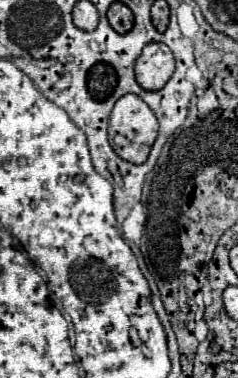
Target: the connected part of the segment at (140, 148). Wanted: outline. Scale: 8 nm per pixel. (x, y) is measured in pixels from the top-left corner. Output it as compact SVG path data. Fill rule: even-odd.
M124 95L110 113L108 139L112 149L134 165L148 159L152 143L158 135L158 121L152 109L138 95Z

